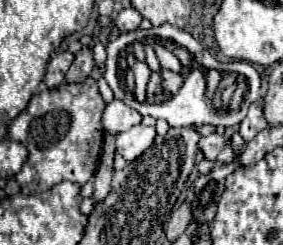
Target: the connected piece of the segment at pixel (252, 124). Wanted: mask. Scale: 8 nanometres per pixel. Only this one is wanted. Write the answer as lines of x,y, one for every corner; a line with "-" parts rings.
259,101
259,103
253,103
251,107
249,107
249,113
245,115
245,119
241,121
241,129
239,129
239,133
241,133
241,137
245,139
245,141
251,141
259,131
263,131
267,127
267,121
263,119
263,103

